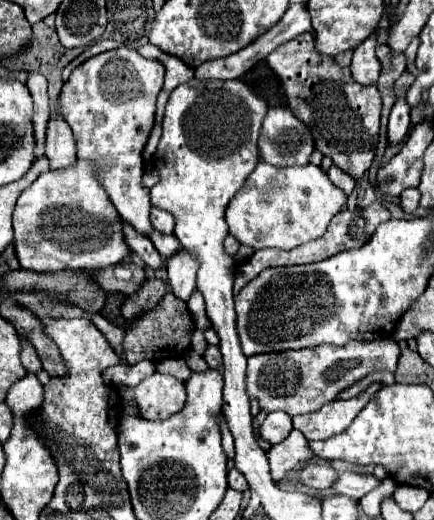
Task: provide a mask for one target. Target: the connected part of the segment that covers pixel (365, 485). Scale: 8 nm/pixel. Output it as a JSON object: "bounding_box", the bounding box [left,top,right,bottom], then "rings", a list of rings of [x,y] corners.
{"bounding_box":[333,471,379,499],"rings":[[[345,471],[337,477],[337,481],[333,483],[333,493],[343,493],[355,499],[361,499],[365,493],[369,493],[371,489],[375,489],[379,485],[379,481],[373,475],[357,475],[351,471]]]}

